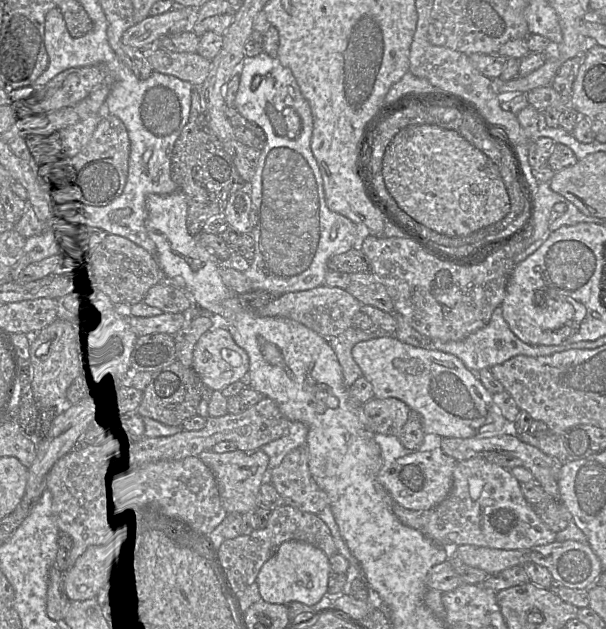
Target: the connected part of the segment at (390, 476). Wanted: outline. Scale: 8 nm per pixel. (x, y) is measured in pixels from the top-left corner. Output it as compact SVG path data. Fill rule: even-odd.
M440 448L431 451L414 450L396 459L390 466L382 466L379 482L392 501L406 509L430 511L442 502L453 486L453 472L457 461Z

